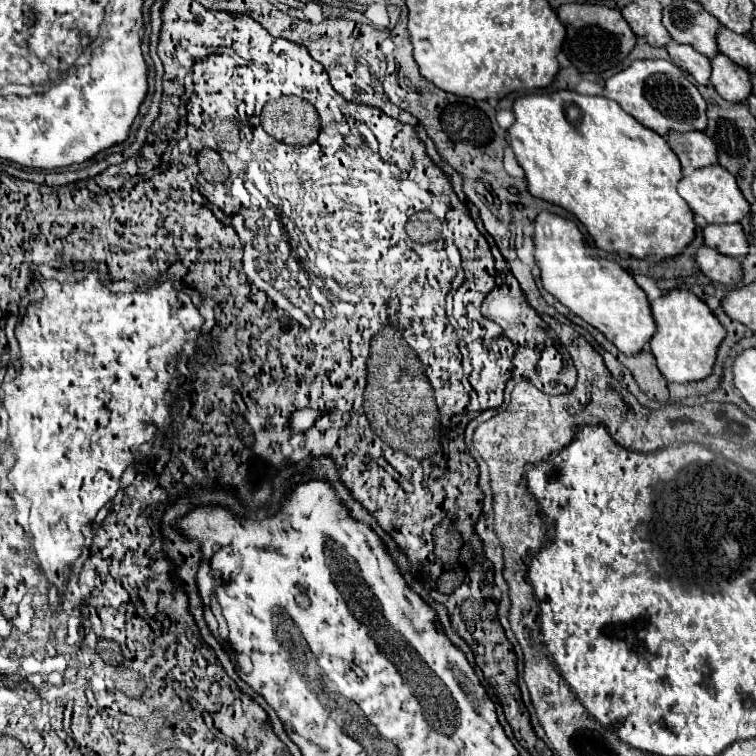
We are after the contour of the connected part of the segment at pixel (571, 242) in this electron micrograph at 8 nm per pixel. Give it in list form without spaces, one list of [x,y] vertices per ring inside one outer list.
[[[541,212],[535,218],[535,262],[541,270],[543,288],[553,294],[573,314],[605,334],[617,350],[625,354],[637,354],[649,336],[655,332],[651,308],[645,292],[635,284],[633,276],[625,272],[617,262],[601,258],[585,242],[575,222],[561,218],[553,212]]]

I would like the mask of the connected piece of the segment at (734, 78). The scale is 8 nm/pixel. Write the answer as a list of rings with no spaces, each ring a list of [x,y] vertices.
[[[723,54],[713,56],[709,62],[711,62],[711,84],[715,86],[719,96],[731,102],[745,102],[745,98],[751,94],[749,72],[743,70],[743,66],[731,62]]]

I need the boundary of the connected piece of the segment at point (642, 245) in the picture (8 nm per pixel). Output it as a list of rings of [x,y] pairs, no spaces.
[[[573,90],[525,94],[515,98],[513,114],[515,122],[507,130],[509,144],[519,166],[525,170],[531,196],[553,202],[571,212],[587,228],[597,248],[661,262],[663,258],[681,254],[681,250],[693,240],[693,212],[677,194],[677,182],[681,176],[679,160],[657,132],[641,126],[615,100],[605,96],[583,96]]]

